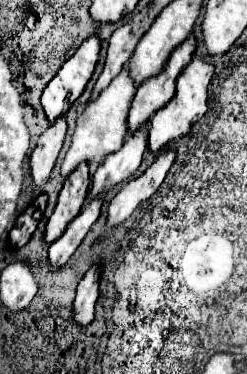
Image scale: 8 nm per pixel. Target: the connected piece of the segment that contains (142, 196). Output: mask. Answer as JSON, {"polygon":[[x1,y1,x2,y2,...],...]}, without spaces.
{"polygon":[[163,149,139,177,133,177,127,183,123,183,123,187,109,203,107,227,121,225,125,219,131,217,131,213,137,209,141,201,147,201,159,189,175,157,177,157,175,149]]}

